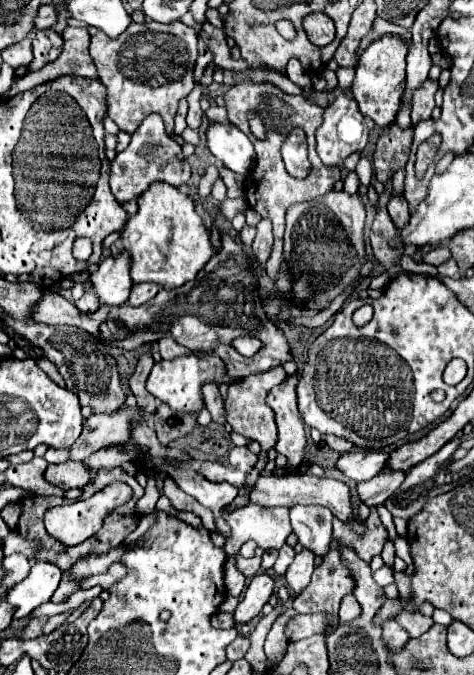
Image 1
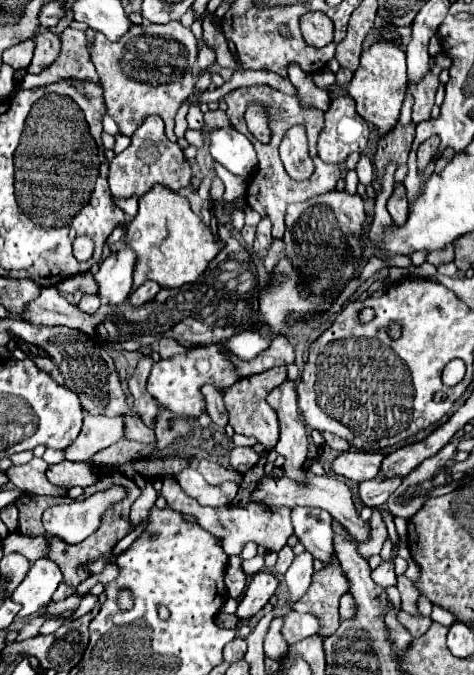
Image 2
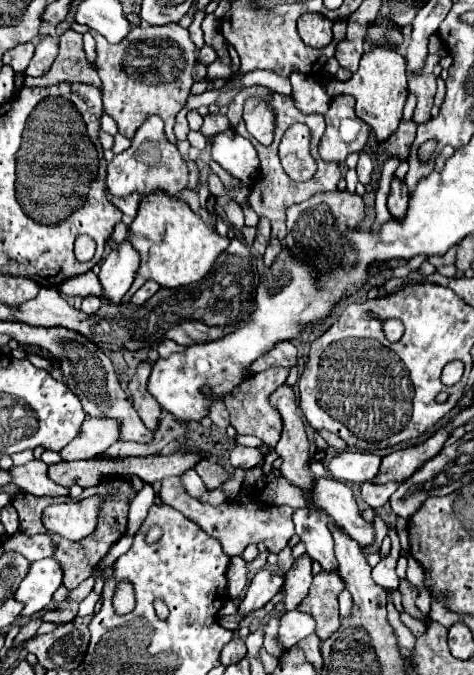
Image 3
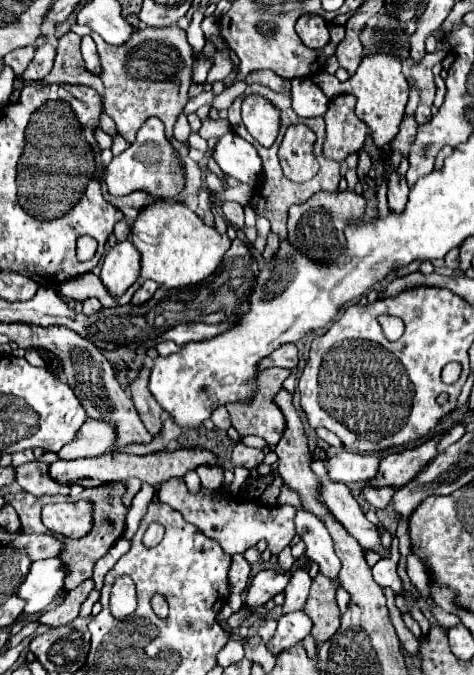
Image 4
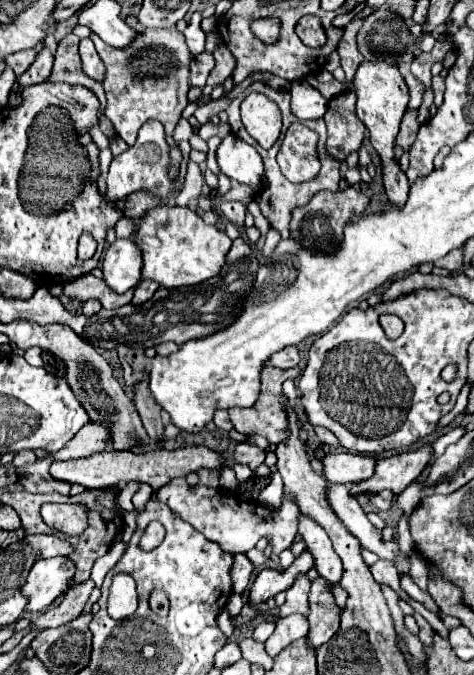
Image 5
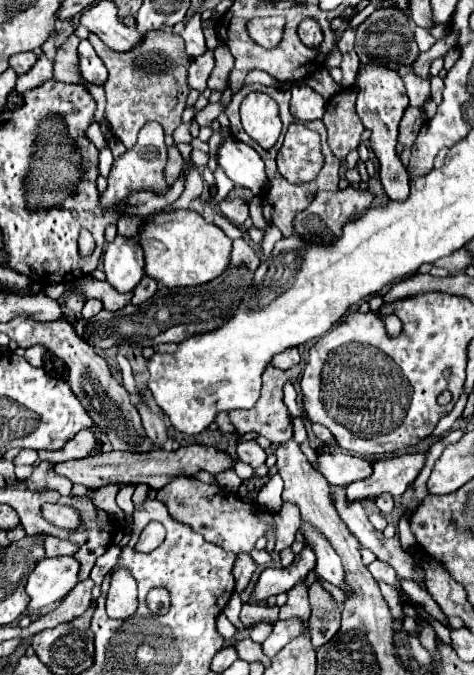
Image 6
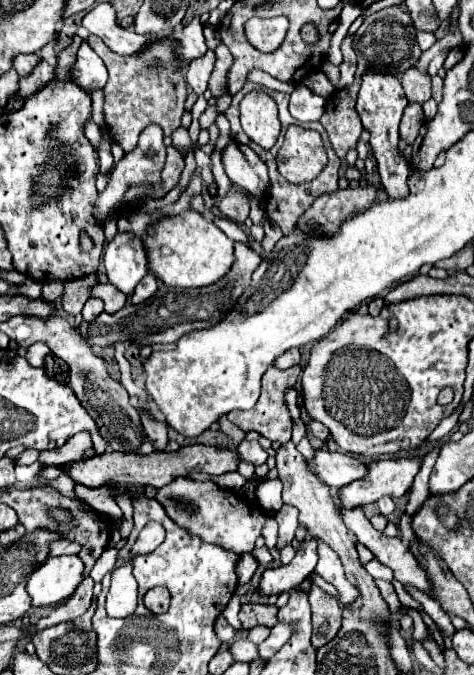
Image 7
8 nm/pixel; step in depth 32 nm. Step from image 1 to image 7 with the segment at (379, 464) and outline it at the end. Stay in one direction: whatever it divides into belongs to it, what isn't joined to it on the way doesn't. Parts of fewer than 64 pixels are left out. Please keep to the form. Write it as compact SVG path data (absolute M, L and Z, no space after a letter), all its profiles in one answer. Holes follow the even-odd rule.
M314 450L314 456L306 460L308 470L318 476L320 482L324 482L330 488L346 486L362 472L366 472L366 464L358 458L344 454L344 452L328 452L328 450Z

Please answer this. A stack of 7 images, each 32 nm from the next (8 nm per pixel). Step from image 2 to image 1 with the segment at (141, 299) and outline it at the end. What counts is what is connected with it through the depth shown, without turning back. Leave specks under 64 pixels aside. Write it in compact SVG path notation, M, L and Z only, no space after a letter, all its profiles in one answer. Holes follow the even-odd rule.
M148 282L148 284L136 284L136 286L132 286L128 304L130 304L130 306L142 306L144 302L152 300L152 298L156 296L158 290L160 290L160 286L154 284L154 282Z

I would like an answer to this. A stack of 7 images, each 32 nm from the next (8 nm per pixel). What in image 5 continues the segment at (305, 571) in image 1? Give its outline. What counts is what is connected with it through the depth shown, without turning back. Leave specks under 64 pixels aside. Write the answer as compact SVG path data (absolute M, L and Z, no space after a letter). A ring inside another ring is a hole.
M300 576L292 588L286 590L286 604L280 606L280 616L290 616L290 614L302 614L308 616L308 590L310 590L310 580L308 576Z

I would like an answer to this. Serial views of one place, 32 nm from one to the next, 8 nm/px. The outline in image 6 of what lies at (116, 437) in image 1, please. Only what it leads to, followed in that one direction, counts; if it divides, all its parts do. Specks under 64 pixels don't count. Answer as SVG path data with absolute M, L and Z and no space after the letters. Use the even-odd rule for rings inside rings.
M94 428L94 432L90 430L82 430L78 432L72 440L68 440L64 444L64 448L48 452L48 450L39 450L39 460L46 460L52 466L60 464L60 462L68 462L68 460L78 460L78 458L86 458L90 454L96 452L96 438L100 438L102 432L98 432L98 428Z

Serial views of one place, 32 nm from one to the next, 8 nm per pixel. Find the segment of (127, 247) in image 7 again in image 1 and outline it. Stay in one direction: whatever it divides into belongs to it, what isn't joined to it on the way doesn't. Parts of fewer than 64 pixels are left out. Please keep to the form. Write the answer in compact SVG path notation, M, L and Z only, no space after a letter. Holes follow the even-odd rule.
M120 252L116 258L108 256L100 262L100 268L90 276L94 292L102 304L120 306L128 300L132 278L130 278L130 254Z

